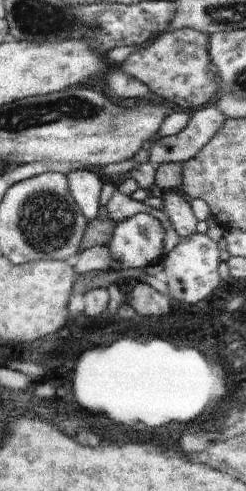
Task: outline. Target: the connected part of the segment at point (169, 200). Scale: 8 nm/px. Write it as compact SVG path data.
M180 190L163 193L162 211L170 218L173 229L179 237L186 238L195 233L197 218L191 210L190 200Z

